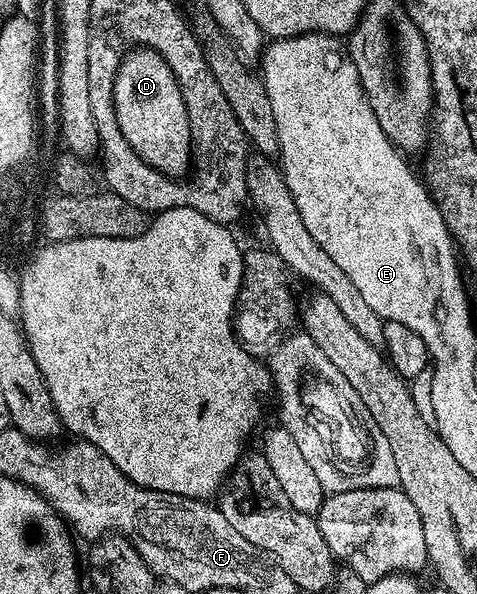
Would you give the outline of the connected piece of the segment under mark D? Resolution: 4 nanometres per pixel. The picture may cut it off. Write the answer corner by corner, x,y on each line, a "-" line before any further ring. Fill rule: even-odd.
139,47
122,58
114,80
114,110
116,123
120,123
124,139
128,139
132,151
136,151
144,163
163,173
167,179
178,179
191,172
194,140
190,134
188,111
172,67
168,67
168,63
157,51

